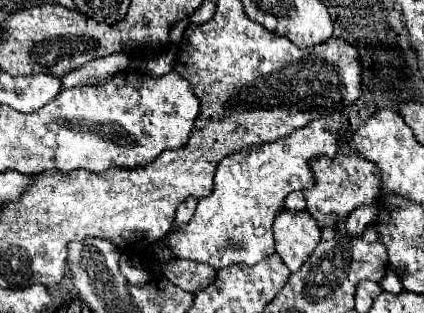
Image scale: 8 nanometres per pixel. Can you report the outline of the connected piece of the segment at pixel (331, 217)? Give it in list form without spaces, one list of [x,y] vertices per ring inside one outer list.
[[[343,139],[335,159],[315,157],[309,167],[313,171],[315,183],[313,187],[305,189],[303,195],[305,195],[307,211],[317,221],[319,229],[325,229],[325,227],[337,229],[337,225],[341,225],[341,221],[349,217],[353,209],[361,205],[373,205],[381,195],[381,177],[377,177],[377,165],[357,157],[357,151],[347,139]]]

